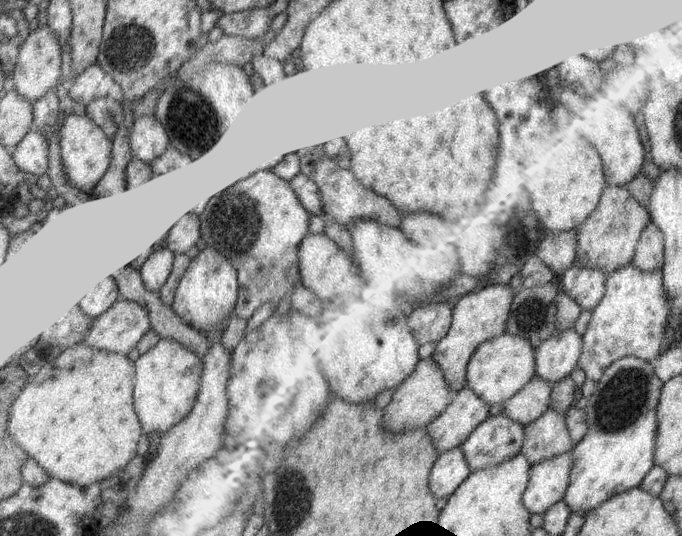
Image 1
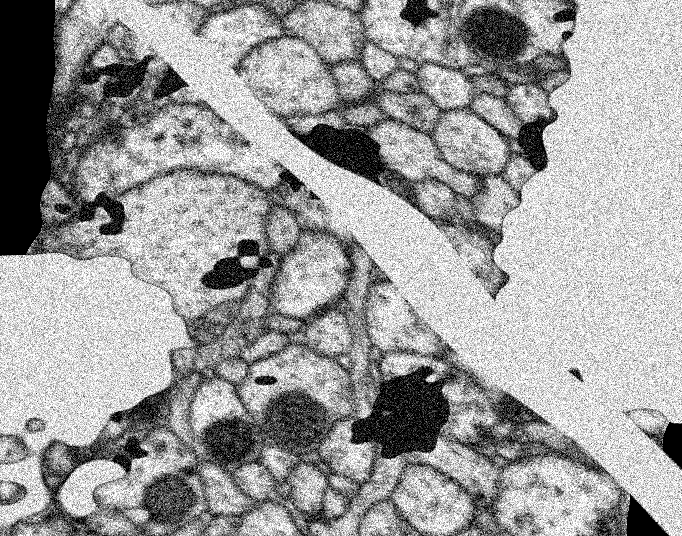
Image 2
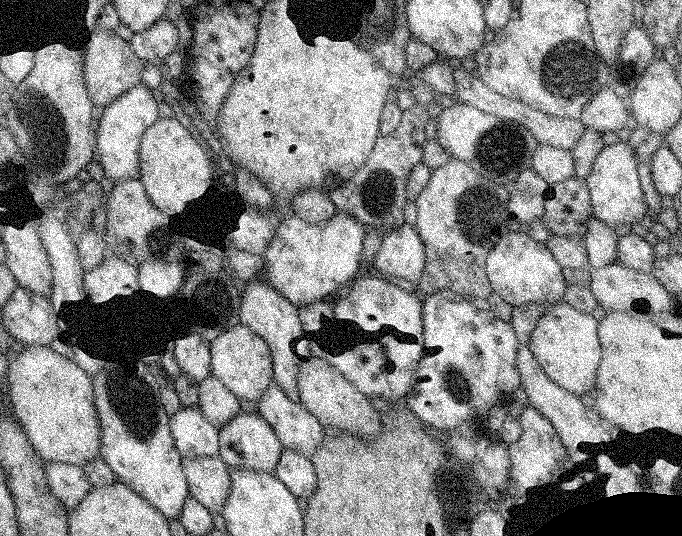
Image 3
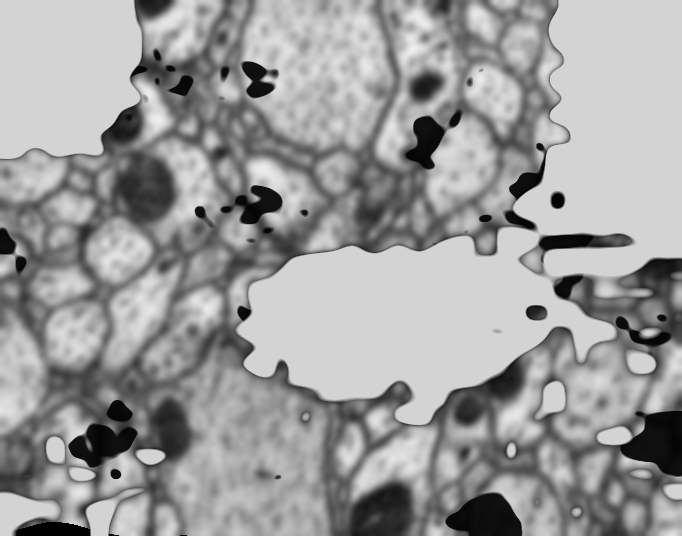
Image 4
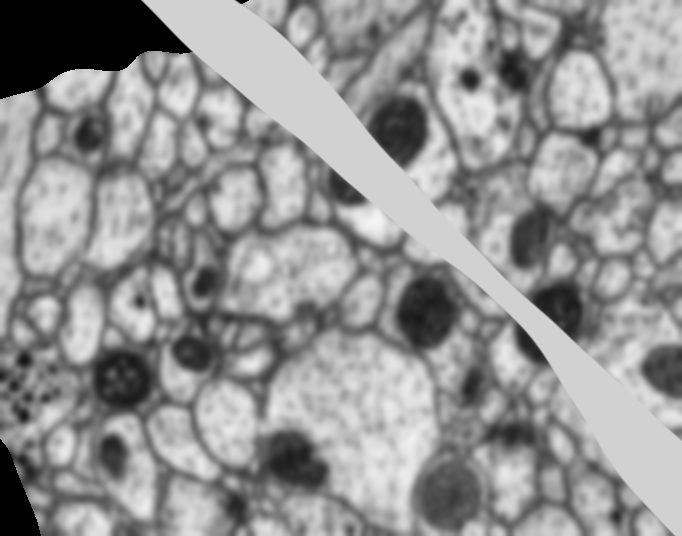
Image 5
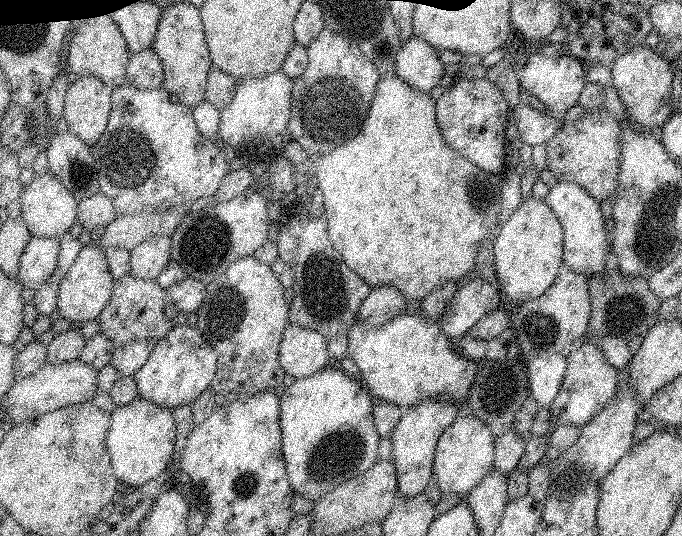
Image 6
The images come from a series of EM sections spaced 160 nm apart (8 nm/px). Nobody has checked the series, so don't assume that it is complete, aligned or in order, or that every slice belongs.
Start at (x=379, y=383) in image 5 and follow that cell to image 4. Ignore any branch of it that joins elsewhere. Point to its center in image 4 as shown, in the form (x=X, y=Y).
(x=314, y=61)

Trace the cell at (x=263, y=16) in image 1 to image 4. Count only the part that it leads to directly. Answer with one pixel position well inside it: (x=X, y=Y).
(x=226, y=35)

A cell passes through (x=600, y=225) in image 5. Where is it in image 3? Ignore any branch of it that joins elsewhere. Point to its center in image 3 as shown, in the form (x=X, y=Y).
(x=568, y=207)

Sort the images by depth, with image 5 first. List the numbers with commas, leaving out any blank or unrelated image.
5, 6, 3, 1, 2, 4

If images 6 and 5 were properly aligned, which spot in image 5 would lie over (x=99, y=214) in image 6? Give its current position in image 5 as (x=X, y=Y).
(x=681, y=312)

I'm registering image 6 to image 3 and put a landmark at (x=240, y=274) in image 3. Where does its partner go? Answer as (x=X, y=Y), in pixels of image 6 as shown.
(x=463, y=356)

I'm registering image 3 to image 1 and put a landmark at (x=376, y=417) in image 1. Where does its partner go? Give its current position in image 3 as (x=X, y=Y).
(x=366, y=401)

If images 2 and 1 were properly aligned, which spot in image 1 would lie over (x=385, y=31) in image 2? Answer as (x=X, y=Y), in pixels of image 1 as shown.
(x=617, y=279)

